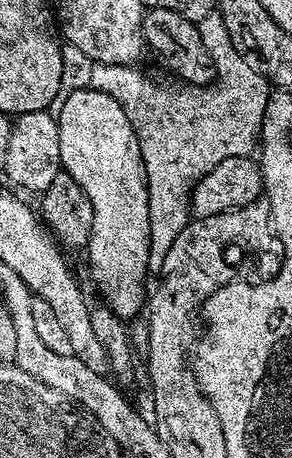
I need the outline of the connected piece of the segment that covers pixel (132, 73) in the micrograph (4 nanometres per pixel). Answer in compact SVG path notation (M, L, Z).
M114 63L93 64L90 71L91 88L110 95L126 111L130 127L138 139L140 154L144 160L144 170L148 180L148 198L150 199L150 255L149 270L161 268L166 259L166 251L174 239L188 226L190 220L190 198L196 182L201 181L212 170L212 157L204 149L204 92L203 85L181 84L181 89L171 89L168 85L159 85L152 77L147 77L136 65L115 65Z

